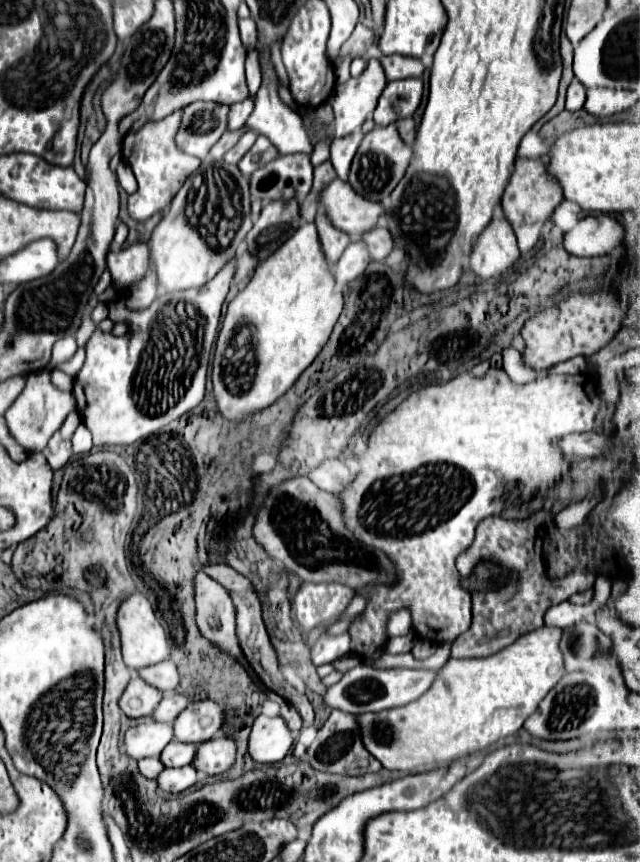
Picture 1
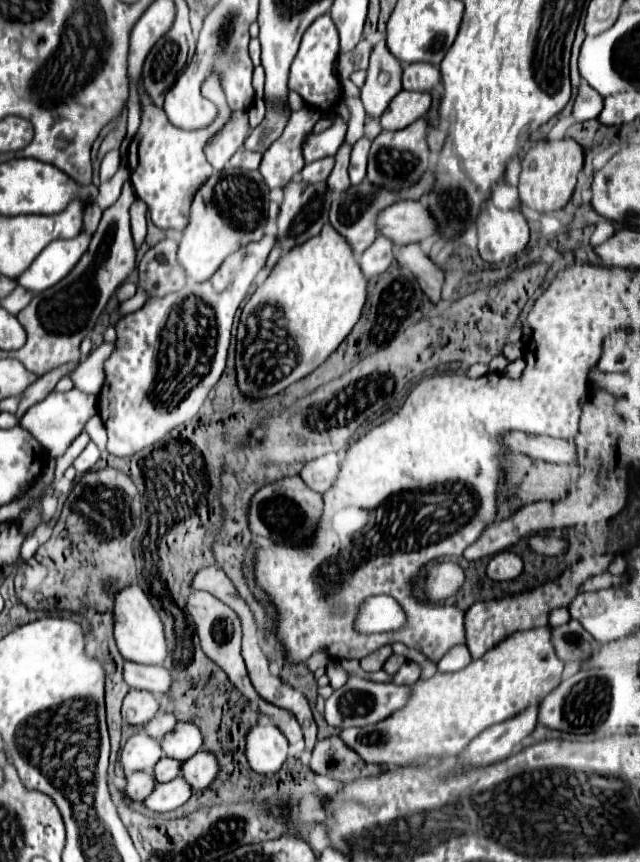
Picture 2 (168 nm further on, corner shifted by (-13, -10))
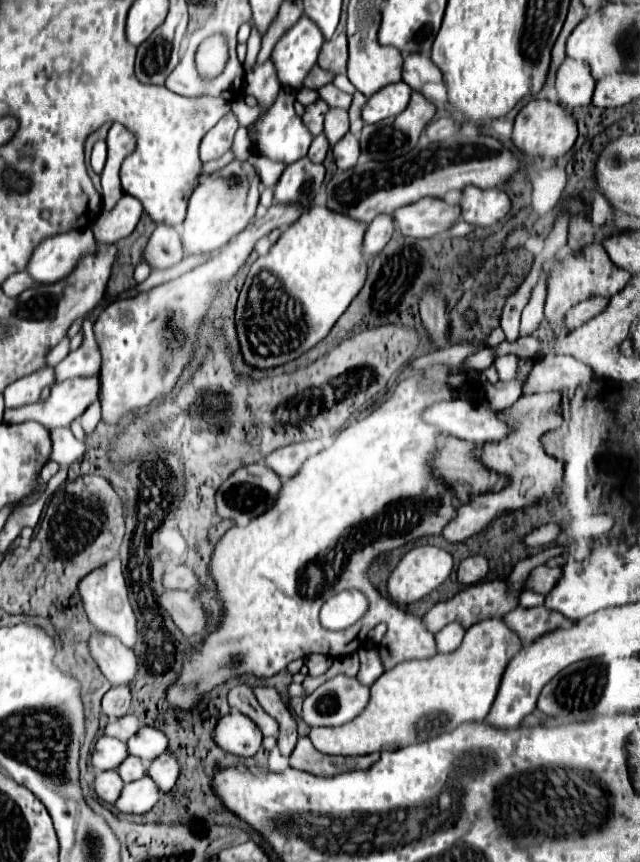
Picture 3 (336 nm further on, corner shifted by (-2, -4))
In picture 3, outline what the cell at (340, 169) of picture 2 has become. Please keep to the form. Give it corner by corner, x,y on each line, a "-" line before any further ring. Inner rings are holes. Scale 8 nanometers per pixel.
329,108
325,114
325,136
331,146
339,142
349,132
349,116
343,108

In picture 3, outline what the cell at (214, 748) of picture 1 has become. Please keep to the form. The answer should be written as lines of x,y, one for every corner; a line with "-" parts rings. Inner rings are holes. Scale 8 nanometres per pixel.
161,754
159,758
155,758
149,768
147,768
147,776
157,784
157,788
161,792
169,792
179,776
179,762
175,762
173,754

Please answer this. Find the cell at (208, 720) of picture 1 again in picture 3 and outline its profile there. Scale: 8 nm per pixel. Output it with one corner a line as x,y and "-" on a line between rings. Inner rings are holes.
143,726
127,740
127,752
131,756
141,758
145,764
155,760
159,754
167,750
167,736
153,726

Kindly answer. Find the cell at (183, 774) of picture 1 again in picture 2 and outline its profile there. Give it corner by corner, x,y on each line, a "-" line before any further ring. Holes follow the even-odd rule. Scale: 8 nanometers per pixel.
176,776
170,782
158,784
154,792
144,800
144,804
154,812
170,812
186,804
192,794
194,794
194,788
186,780
182,780
182,776

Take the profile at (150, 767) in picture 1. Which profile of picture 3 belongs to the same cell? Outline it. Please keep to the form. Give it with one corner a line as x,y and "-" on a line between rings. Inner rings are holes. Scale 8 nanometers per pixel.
115,770
99,772
93,780
93,790
95,790
97,798
105,804
113,804
115,798
119,798
121,788
123,788
123,780
119,778
119,774

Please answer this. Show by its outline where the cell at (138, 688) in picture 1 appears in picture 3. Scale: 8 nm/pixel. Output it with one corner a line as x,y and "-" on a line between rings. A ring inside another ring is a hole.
113,686
101,702
103,714
109,718
121,718
123,714
129,712
131,706
131,688
129,686

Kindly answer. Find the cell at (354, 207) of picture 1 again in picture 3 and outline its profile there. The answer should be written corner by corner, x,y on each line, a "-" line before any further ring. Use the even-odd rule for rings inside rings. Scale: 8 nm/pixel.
423,198
395,210
393,218
405,236
433,238
447,232
461,216
461,208
439,198

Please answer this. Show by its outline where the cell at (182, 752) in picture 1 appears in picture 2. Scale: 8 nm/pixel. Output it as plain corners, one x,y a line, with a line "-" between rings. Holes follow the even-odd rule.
162,758
156,768
154,768
154,774
156,774
156,780
158,782
170,782
174,780
182,770
182,762
176,760
176,758

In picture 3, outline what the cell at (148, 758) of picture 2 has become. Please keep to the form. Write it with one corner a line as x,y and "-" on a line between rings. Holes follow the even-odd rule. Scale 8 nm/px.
101,736
101,738
97,738
95,748
91,752
91,764
97,772
115,770
119,766
119,762
123,762
125,756
127,756
125,742

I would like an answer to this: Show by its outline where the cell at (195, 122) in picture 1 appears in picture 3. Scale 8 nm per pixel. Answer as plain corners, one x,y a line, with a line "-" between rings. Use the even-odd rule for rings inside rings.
233,112
225,114
219,120
219,124
215,128
211,128
207,132
207,136
201,140
201,162
221,158
231,148
237,128
239,128
239,122
233,116

